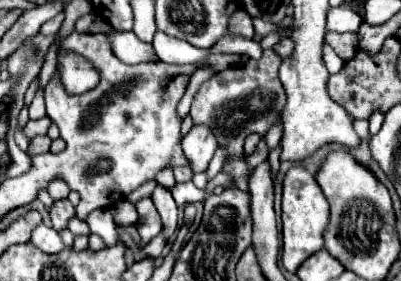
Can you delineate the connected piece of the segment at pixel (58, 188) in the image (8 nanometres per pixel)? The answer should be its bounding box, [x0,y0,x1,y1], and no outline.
[48,179,70,200]

